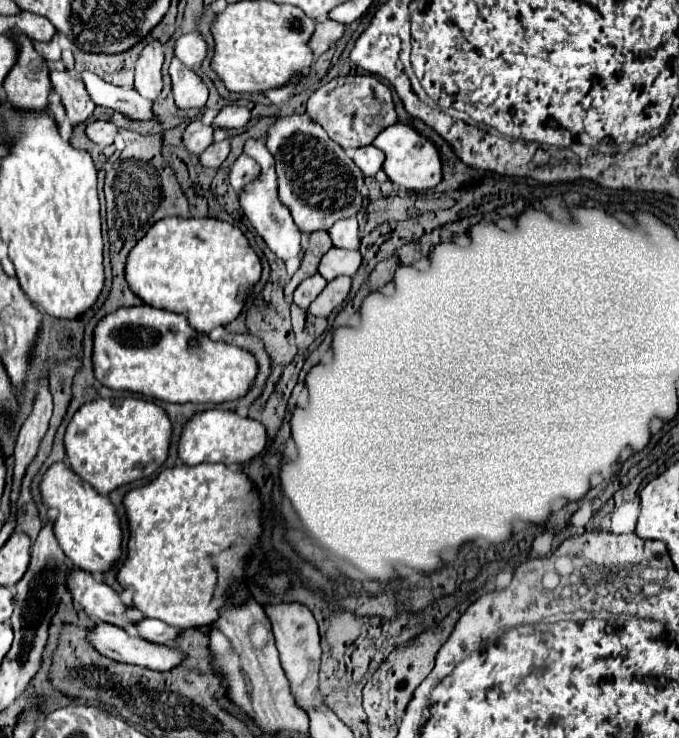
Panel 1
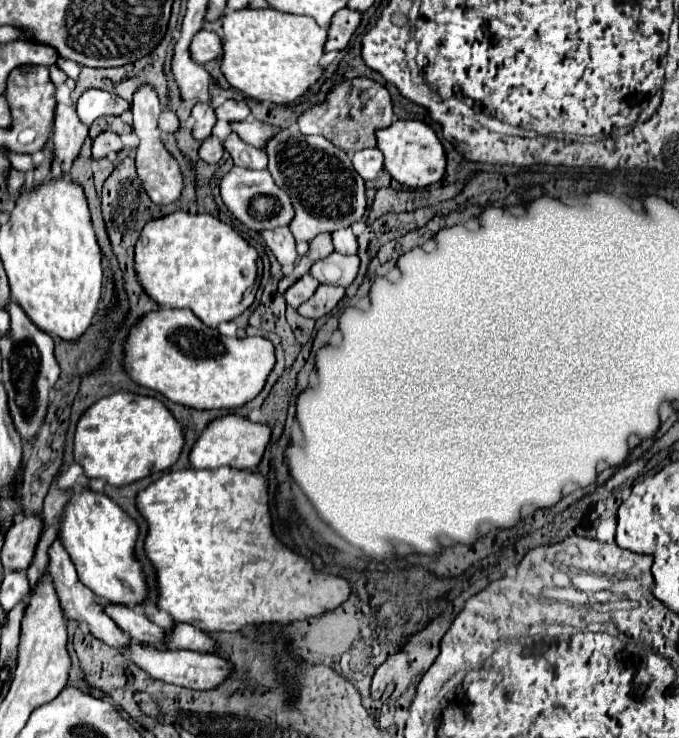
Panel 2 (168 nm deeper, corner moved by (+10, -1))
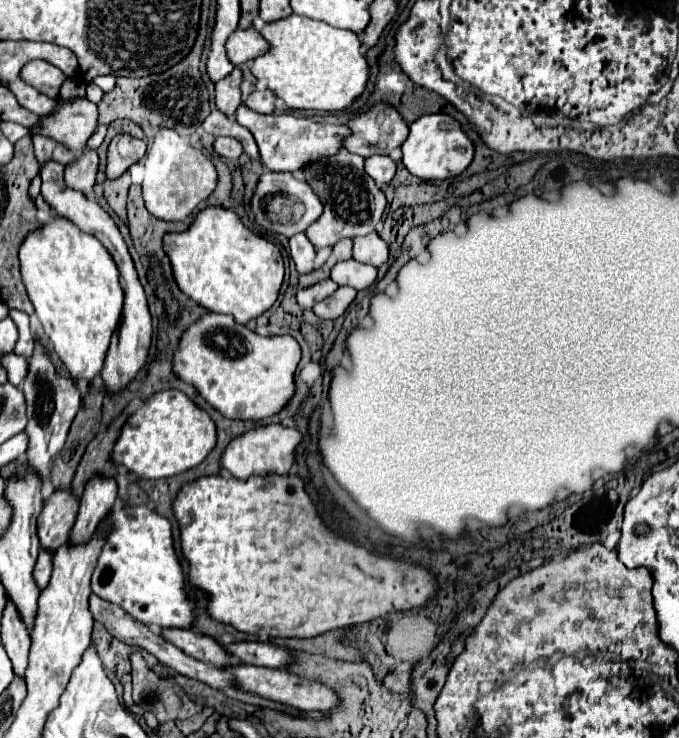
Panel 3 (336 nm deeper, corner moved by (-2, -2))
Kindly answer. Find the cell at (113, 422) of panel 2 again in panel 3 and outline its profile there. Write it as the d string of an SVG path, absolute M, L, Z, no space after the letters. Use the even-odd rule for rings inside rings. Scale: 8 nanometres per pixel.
M168 389L154 393L138 411L128 417L114 445L112 459L142 479L162 479L200 465L214 447L216 423L210 419L210 415L200 409L186 393Z

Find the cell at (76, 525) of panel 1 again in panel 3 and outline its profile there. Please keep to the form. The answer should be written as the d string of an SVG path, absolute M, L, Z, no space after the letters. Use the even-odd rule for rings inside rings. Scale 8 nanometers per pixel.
M150 505L120 507L112 513L112 531L92 575L92 593L122 607L144 625L190 629L196 619L196 601L186 591L184 569L174 549L172 525Z

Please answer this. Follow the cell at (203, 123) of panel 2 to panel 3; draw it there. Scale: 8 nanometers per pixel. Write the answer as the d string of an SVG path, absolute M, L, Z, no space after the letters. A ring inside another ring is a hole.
M234 67L234 71L216 83L216 107L224 111L226 115L236 113L240 101L240 83L242 83L242 71L240 67Z

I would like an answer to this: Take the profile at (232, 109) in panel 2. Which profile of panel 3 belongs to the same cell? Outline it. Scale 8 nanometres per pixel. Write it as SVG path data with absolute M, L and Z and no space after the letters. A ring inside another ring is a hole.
M270 89L264 91L254 91L246 101L244 101L250 109L258 111L258 113L274 113L274 103L276 103L276 93Z

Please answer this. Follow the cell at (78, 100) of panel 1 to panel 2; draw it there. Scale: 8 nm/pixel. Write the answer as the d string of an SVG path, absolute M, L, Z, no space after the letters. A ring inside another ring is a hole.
M58 102L56 104L56 118L54 118L54 136L52 146L56 160L62 164L64 174L68 176L78 150L88 136L88 126L78 118L76 106L68 106Z

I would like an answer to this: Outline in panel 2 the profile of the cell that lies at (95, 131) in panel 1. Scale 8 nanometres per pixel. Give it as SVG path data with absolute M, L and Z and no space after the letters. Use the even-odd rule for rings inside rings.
M100 132L94 142L92 142L92 156L94 158L104 158L108 152L118 152L122 148L122 142L118 134L114 132Z

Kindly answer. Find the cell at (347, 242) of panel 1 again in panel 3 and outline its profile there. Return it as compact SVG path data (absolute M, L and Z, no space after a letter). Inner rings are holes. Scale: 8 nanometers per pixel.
M370 233L368 237L354 239L354 259L356 261L380 267L388 261L388 257L390 257L388 243L378 233Z

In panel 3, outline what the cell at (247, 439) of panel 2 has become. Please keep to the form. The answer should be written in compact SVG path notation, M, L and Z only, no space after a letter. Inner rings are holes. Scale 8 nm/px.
M266 425L256 427L240 437L236 437L222 455L222 467L228 469L236 479L248 479L252 475L288 475L296 457L296 447L302 441L302 433L298 429L290 429L284 425Z

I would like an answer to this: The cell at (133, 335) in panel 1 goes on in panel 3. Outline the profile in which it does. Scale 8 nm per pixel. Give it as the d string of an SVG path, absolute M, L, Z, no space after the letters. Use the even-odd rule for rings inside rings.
M206 313L182 335L178 351L174 355L174 371L182 381L192 383L200 391L200 395L224 417L242 419L242 421L248 419L260 421L280 413L294 397L296 393L294 373L300 363L300 357L302 357L302 349L292 335L260 337L254 331L250 331L246 325L236 323L232 315Z

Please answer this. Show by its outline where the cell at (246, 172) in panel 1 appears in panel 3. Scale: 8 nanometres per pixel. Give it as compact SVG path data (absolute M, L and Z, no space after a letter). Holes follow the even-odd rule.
M265 168L252 197L252 211L256 215L258 225L292 237L296 233L306 231L314 221L318 221L324 211L324 205L306 181L294 177L292 173L268 173Z

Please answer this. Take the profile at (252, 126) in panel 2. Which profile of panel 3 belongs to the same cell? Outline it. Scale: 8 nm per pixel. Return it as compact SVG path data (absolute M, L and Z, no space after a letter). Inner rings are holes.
M244 103L236 111L236 119L244 125L256 139L260 149L260 161L268 171L276 173L296 173L302 171L310 163L318 163L320 159L336 155L344 147L344 139L352 135L346 125L330 125L330 123L316 123L306 117L294 117L290 113L282 115L262 115L248 109Z

